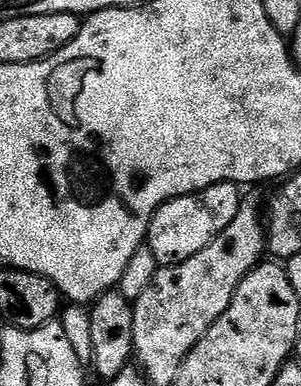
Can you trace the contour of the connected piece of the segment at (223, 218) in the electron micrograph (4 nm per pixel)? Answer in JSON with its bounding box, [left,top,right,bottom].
[147,183,243,268]

